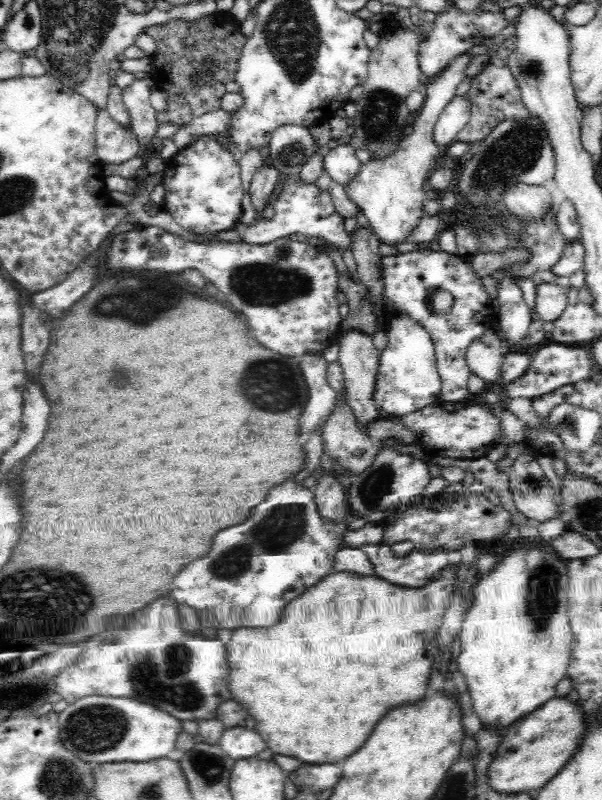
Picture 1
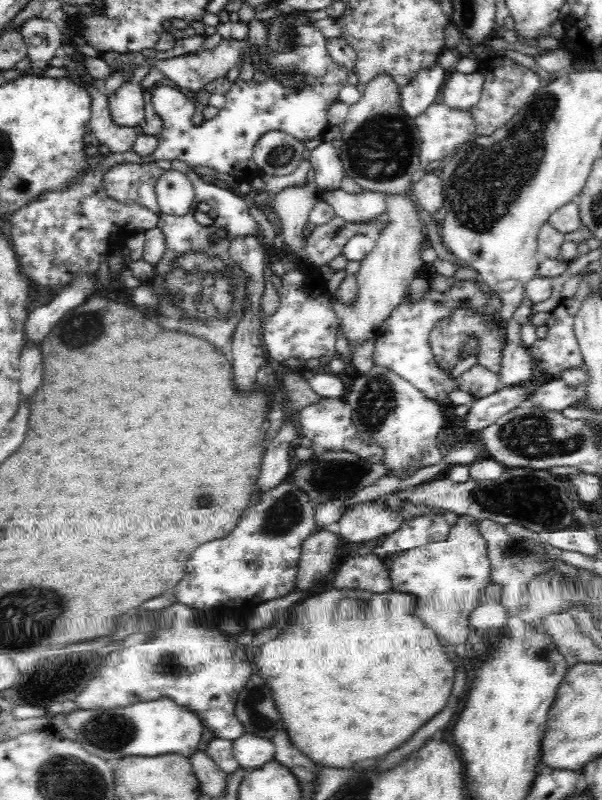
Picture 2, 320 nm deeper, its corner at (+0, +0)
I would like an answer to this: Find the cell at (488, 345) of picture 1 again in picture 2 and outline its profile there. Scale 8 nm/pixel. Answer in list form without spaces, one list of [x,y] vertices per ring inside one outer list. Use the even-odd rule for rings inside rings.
[[[479,364],[463,372],[456,381],[460,390],[468,392],[475,399],[494,394],[494,392],[502,388],[497,373],[490,372],[487,368]]]

